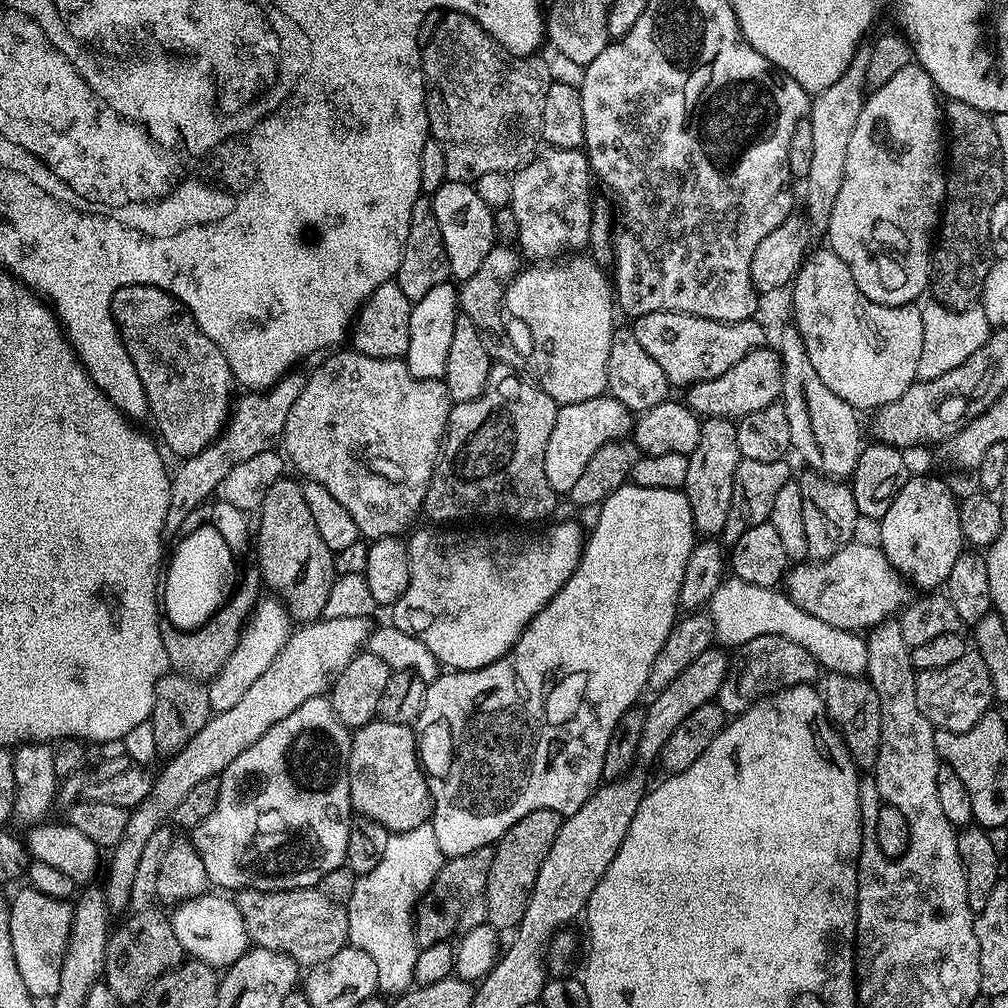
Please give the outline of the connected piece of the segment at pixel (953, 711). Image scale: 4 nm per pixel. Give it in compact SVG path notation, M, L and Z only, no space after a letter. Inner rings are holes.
M969 650L958 662L942 666L942 670L917 671L916 697L918 710L926 714L933 728L941 732L965 732L993 707L990 670L986 670L986 662L976 651Z

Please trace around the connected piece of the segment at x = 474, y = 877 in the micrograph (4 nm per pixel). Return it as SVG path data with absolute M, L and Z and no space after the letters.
M492 846L445 859L434 882L429 886L428 893L416 905L412 932L416 936L417 949L448 940L451 932L457 931L456 923L469 900L484 895L484 887L490 878L490 862L494 862Z

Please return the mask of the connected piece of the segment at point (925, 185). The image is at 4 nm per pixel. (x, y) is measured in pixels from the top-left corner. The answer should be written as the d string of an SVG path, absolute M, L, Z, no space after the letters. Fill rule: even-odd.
M915 62L902 66L902 70L898 70L898 74L893 74L884 85L871 89L862 106L862 114L858 114L858 122L854 122L854 134L850 134L850 146L846 146L846 174L842 178L842 190L838 190L838 199L834 202L834 210L830 214L826 244L834 254L838 254L838 258L842 258L842 262L846 262L846 266L850 266L850 274L854 278L858 290L862 290L862 294L866 294L866 298L870 298L874 302L890 306L912 304L929 287L934 233L937 231L944 206L946 168L942 163L940 139L945 139L945 136L946 132L942 127L941 97L937 93L930 74L926 74L924 67Z

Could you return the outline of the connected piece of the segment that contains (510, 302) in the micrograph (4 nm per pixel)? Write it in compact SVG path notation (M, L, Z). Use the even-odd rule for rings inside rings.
M572 254L559 262L540 262L528 267L517 272L510 282L504 295L504 308L528 327L532 338L535 383L543 392L550 394L558 406L586 402L590 398L605 395L608 387L610 342L614 331L614 288L609 277L608 280L604 277L604 272L600 269L603 267L595 259L587 260L584 254Z

